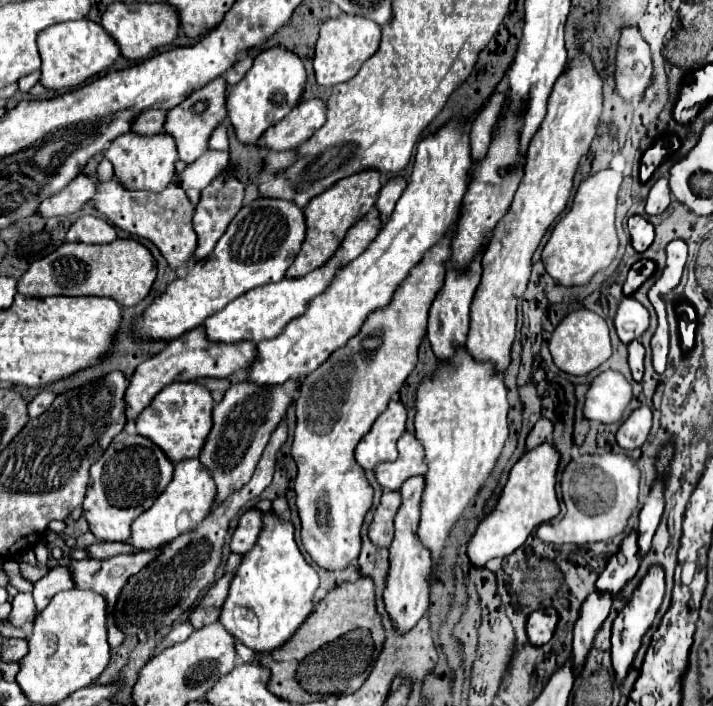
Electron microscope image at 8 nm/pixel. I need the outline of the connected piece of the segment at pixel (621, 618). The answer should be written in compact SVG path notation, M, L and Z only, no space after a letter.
M651 566L649 572L645 574L645 578L641 580L639 588L635 590L631 602L617 614L615 622L613 622L613 636L611 636L611 660L613 660L613 670L615 670L615 678L617 682L625 680L629 670L631 670L631 664L633 664L633 658L637 654L637 650L641 648L641 640L645 636L645 632L651 628L653 624L653 618L661 606L661 600L663 600L663 592L665 592L665 586L663 586L663 570L659 566Z

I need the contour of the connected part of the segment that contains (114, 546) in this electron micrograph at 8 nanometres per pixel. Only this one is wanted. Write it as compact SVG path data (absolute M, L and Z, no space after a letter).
M97 542L87 546L91 558L109 558L109 556L117 556L117 554L129 554L129 552L137 552L135 546L131 544L123 544L123 542Z

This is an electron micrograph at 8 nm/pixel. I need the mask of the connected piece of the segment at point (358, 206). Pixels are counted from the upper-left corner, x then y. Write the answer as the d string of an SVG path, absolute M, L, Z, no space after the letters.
M369 168L369 170L363 170L359 174L339 180L335 186L311 198L311 202L305 206L307 240L303 242L303 252L299 252L293 266L287 270L287 278L305 276L307 272L323 266L335 254L335 250L345 238L345 232L351 228L351 224L375 206L379 190L381 190L381 172Z

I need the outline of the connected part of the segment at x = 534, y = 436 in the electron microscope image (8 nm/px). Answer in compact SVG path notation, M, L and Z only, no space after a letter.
M541 418L541 420L533 426L533 430L529 432L529 436L527 436L527 450L535 448L535 444L541 444L541 442L547 440L551 434L553 434L553 420Z

